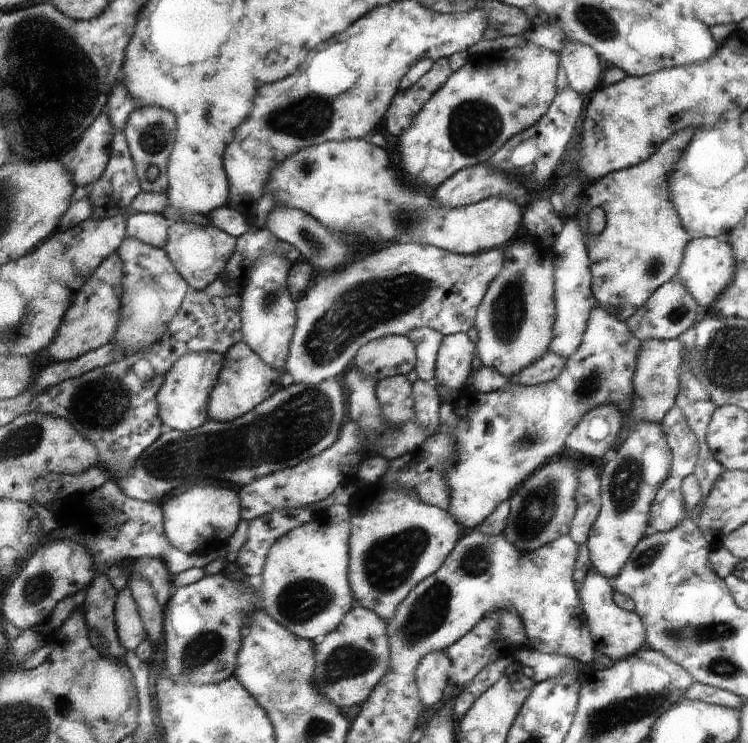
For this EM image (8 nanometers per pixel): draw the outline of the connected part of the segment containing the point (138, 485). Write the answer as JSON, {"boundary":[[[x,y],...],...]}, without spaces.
{"boundary":[[[331,378],[320,385],[293,383],[232,422],[210,419],[204,426],[190,432],[172,429],[164,433],[144,452],[135,474],[118,481],[128,496],[157,503],[164,503],[188,487],[217,480],[241,488],[318,456],[335,444],[342,420],[344,392],[338,380]]]}

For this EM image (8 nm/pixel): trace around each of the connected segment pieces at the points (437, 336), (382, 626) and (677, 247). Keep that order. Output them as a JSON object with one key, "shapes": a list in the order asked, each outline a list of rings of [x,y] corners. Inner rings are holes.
{"shapes":[[[[419,327],[412,329],[407,337],[415,346],[416,360],[413,369],[420,380],[431,382],[435,376],[435,366],[442,346],[443,334],[430,327]]],[[[358,606],[352,608],[336,630],[314,643],[316,690],[343,711],[362,706],[391,669],[388,637],[387,623],[375,611]]],[[[695,127],[679,130],[667,138],[647,161],[607,174],[606,177],[583,187],[574,218],[578,222],[582,241],[586,243],[591,259],[591,274],[594,279],[592,289],[598,306],[614,314],[620,321],[630,320],[636,309],[650,298],[658,286],[675,279],[680,265],[683,264],[684,253],[692,238],[687,230],[684,230],[681,218],[672,204],[669,186],[676,163],[681,159],[690,142],[698,135],[699,132]],[[596,206],[606,213],[604,230],[598,234],[589,233],[590,212]]]]}

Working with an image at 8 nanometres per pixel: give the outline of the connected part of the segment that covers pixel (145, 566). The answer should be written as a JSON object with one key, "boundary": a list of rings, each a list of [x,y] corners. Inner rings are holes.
{"boundary":[[[144,557],[138,562],[136,572],[140,572],[156,591],[156,596],[165,607],[170,604],[172,597],[178,592],[176,576],[171,572],[165,560],[160,557]]]}

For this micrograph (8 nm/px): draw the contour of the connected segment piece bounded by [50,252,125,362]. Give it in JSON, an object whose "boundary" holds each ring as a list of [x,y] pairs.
{"boundary":[[[119,252],[114,253],[104,261],[104,264],[83,286],[75,298],[75,303],[67,312],[67,317],[61,326],[56,342],[50,348],[56,362],[76,360],[113,341],[112,338],[116,336],[122,320],[123,294],[125,293],[124,267],[125,262],[121,254]]]}

